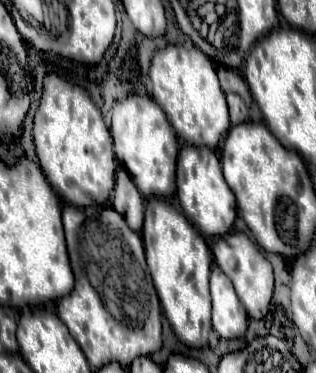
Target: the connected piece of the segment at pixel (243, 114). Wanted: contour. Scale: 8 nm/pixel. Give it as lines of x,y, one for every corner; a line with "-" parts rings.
226,94
228,100
228,112
230,112
230,122
232,124
242,124
248,122
248,112
246,112
246,104
238,94

